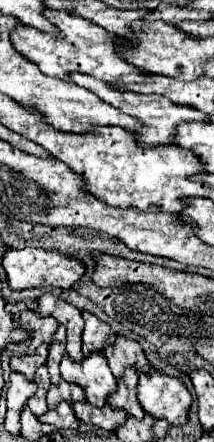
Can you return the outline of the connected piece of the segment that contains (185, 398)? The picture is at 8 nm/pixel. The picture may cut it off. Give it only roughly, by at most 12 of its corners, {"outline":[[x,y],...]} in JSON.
{"outline":[[153,366],[137,372],[145,412],[185,422],[191,394],[179,378]]}

